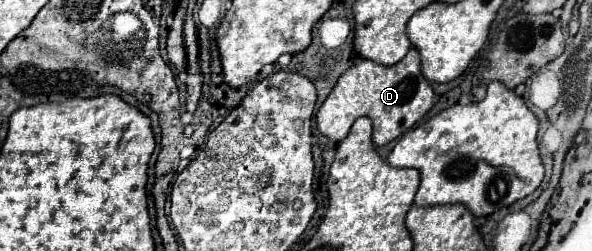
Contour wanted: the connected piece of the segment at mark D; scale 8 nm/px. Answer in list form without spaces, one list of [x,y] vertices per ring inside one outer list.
[[[411,48],[407,56],[393,66],[381,66],[371,60],[355,62],[347,72],[341,74],[335,88],[319,108],[315,122],[323,136],[331,138],[333,142],[339,142],[345,138],[357,118],[367,116],[373,122],[373,144],[383,146],[411,130],[431,110],[431,106],[431,84],[421,78],[417,50]]]

